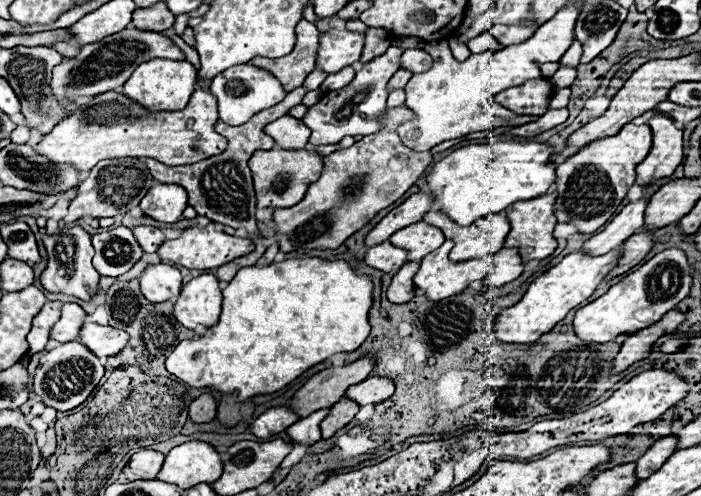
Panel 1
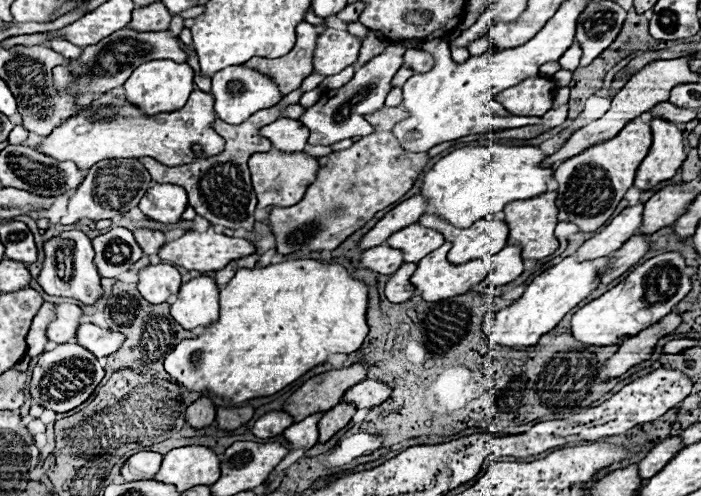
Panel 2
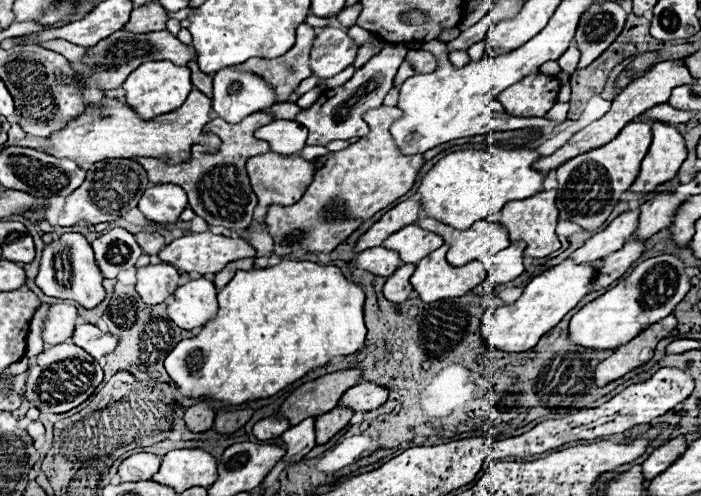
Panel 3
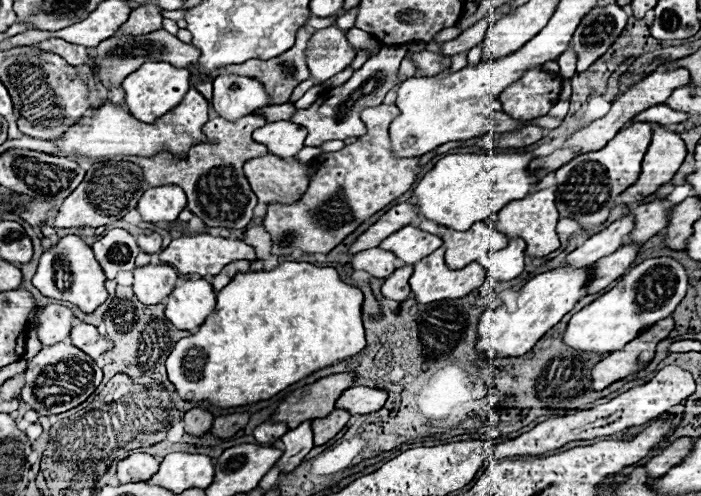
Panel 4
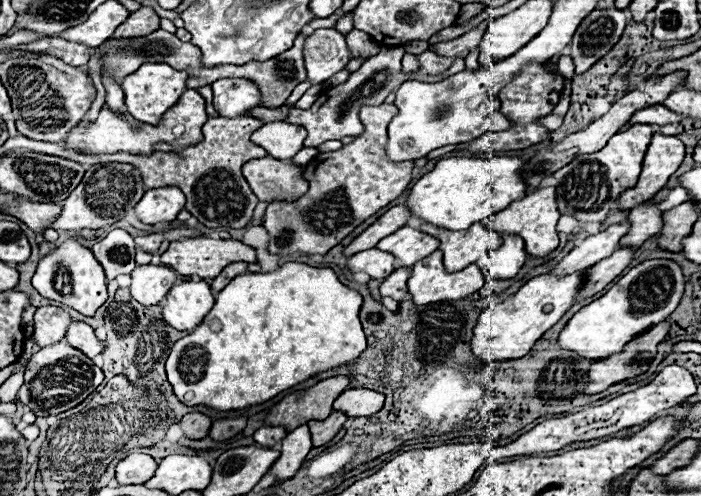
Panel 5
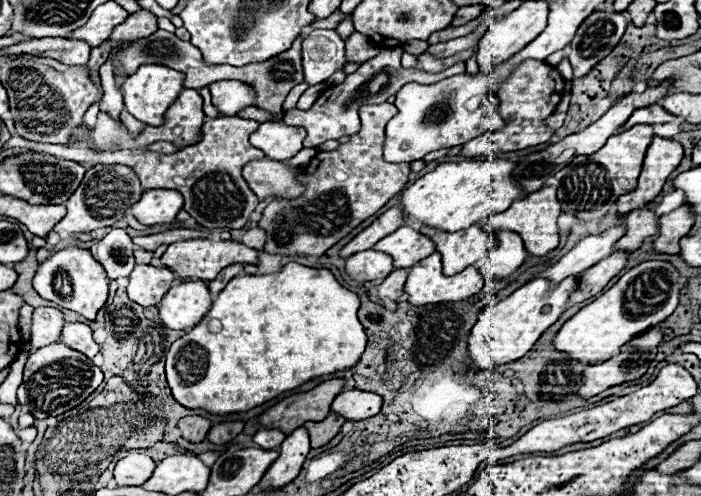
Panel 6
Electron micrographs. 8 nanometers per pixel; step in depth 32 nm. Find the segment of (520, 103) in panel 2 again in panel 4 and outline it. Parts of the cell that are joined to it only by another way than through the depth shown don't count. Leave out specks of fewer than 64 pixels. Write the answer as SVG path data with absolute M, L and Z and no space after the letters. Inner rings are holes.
M534 68L524 74L516 84L510 84L500 92L502 110L518 120L532 120L546 116L548 110L558 102L560 76L546 74L542 68Z

